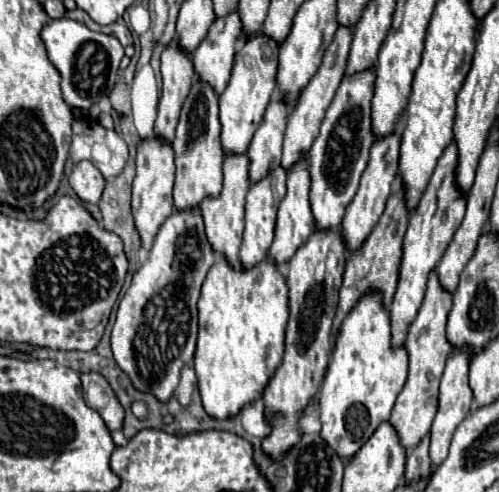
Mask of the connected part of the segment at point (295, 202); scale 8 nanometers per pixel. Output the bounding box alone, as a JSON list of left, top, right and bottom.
[269,153,313,263]

